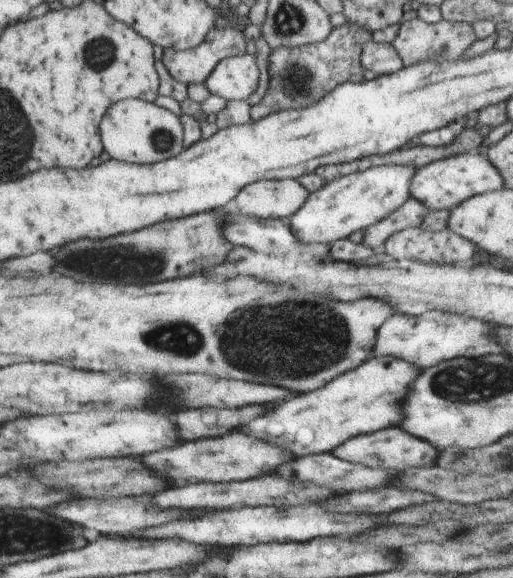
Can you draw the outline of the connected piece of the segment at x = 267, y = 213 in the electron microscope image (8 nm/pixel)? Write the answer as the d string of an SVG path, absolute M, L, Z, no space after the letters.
M297 180L254 182L239 191L235 204L241 215L260 219L284 219L294 215L311 196Z

